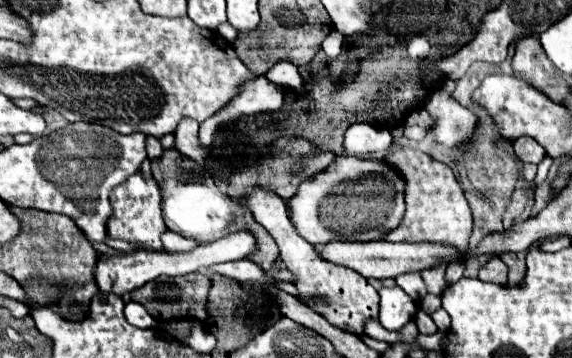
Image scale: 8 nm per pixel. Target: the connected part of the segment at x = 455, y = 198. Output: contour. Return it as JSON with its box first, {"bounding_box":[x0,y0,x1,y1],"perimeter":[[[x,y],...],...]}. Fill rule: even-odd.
{"bounding_box":[384,149,474,249],"perimeter":[[[392,149],[384,157],[390,165],[394,165],[402,175],[406,175],[406,215],[400,227],[386,235],[386,241],[442,241],[454,243],[460,249],[468,247],[468,239],[474,227],[472,207],[464,197],[464,191],[458,187],[458,181],[452,169],[432,159],[430,155],[416,149]]]}

